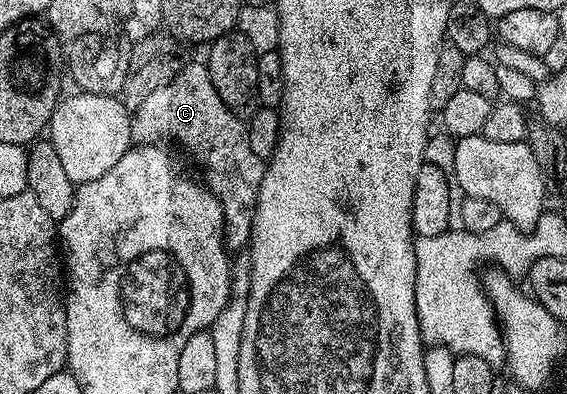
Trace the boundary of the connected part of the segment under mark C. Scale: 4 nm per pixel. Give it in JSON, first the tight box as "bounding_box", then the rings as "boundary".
{"bounding_box":[131,63,266,254],"boundary":[[[185,63],[184,69],[173,80],[166,82],[166,86],[158,86],[158,90],[147,96],[142,106],[135,108],[131,117],[132,138],[136,144],[160,144],[168,142],[164,140],[173,140],[174,143],[181,144],[204,167],[203,179],[208,189],[220,199],[222,206],[224,247],[232,254],[240,254],[236,252],[243,248],[245,251],[252,243],[252,228],[256,225],[256,199],[262,186],[266,161],[254,154],[245,121],[235,116],[226,106],[226,102],[218,98],[218,90],[214,90],[214,82],[210,82],[207,63]]]}

